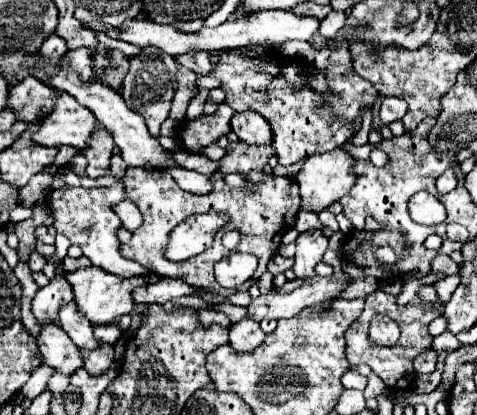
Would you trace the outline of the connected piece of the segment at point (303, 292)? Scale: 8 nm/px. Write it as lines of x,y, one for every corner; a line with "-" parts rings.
337,268
335,274
329,276
329,278
313,276
313,278
297,278
297,280
285,282
285,286
281,286
279,290
271,290
269,294
265,294
265,296
261,294
259,298
251,300
251,304
247,306
249,308
249,318
253,318
257,322
261,322
263,318
273,318
273,320
293,318
307,306
315,306
315,304
321,304
321,302
337,298
349,284
351,284
351,276
347,272
343,272
341,268

